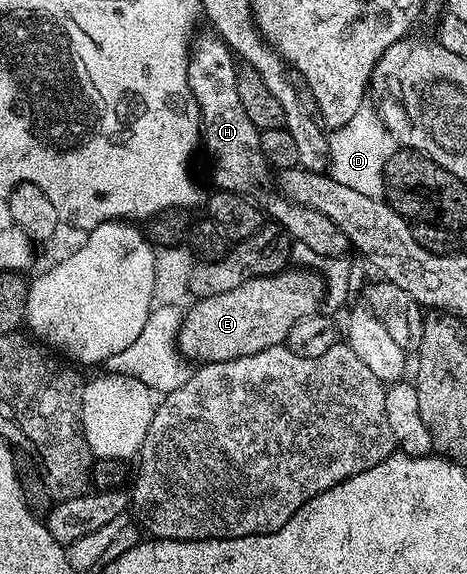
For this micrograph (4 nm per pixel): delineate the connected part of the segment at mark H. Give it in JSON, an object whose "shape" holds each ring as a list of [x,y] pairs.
{"shape":[[[198,35],[192,41],[189,53],[189,65],[187,66],[187,78],[193,100],[197,103],[197,113],[201,115],[200,151],[205,151],[205,160],[209,163],[209,176],[213,179],[213,188],[222,192],[248,193],[248,188],[261,184],[265,180],[267,165],[265,156],[259,146],[261,133],[247,118],[247,110],[243,110],[243,102],[239,102],[239,90],[237,89],[237,70],[235,57],[229,47],[216,35]]]}

